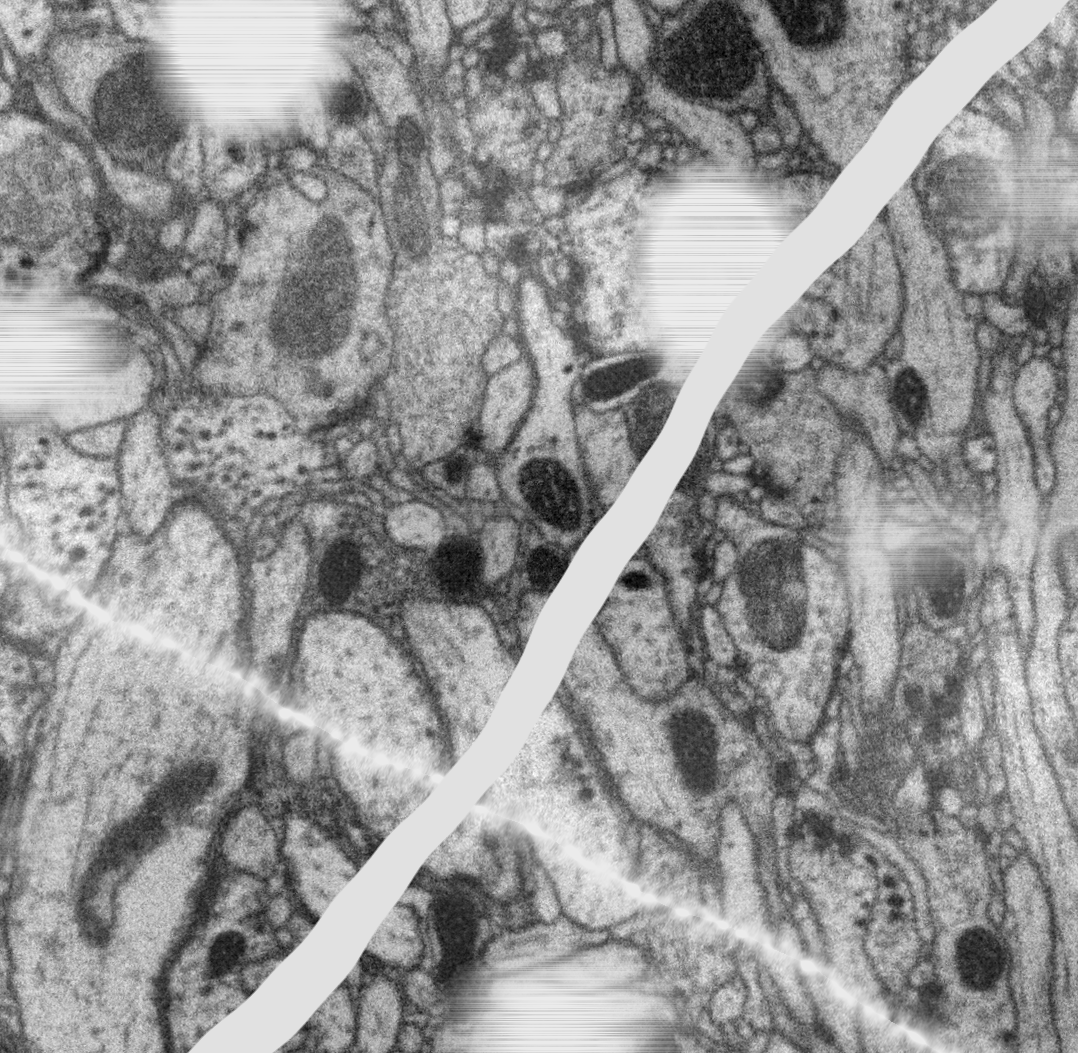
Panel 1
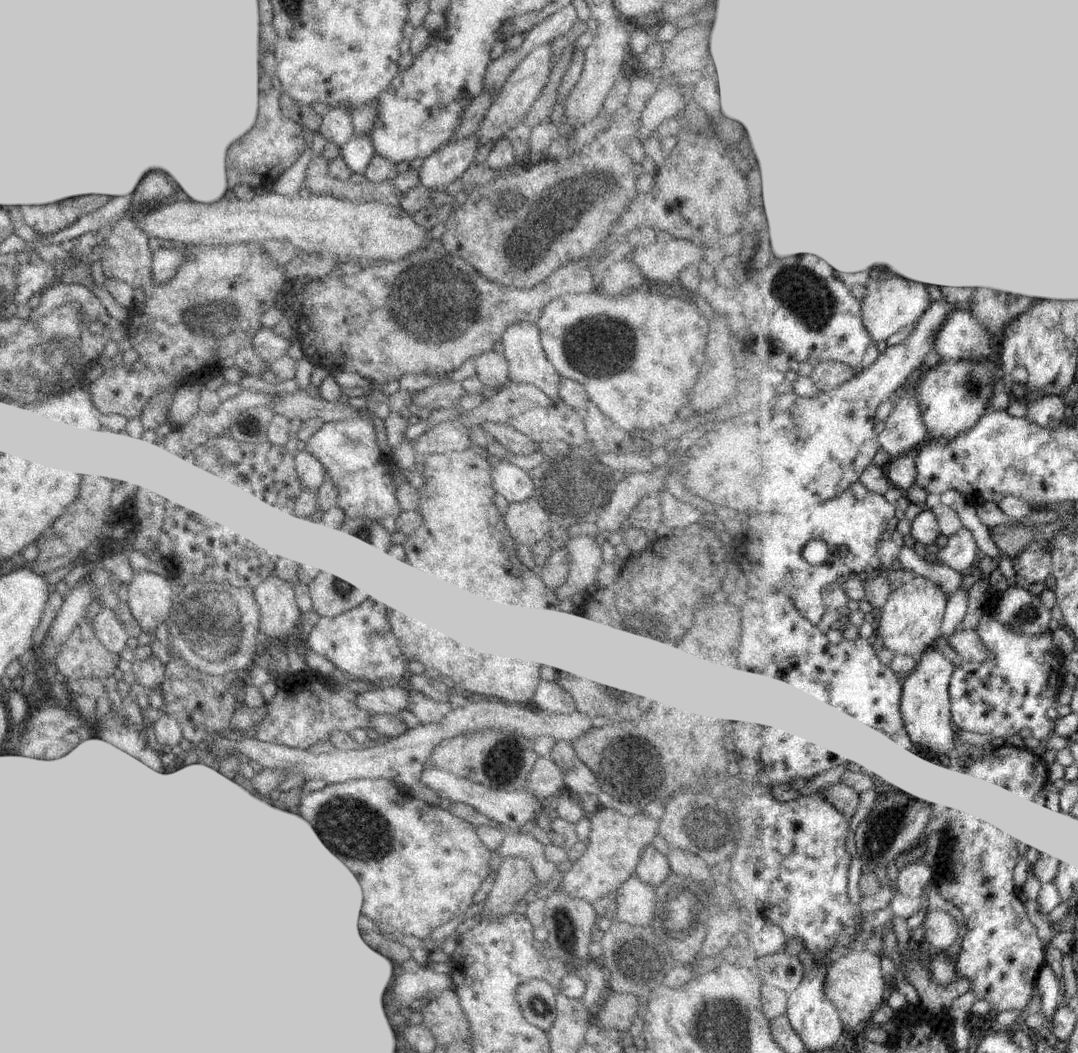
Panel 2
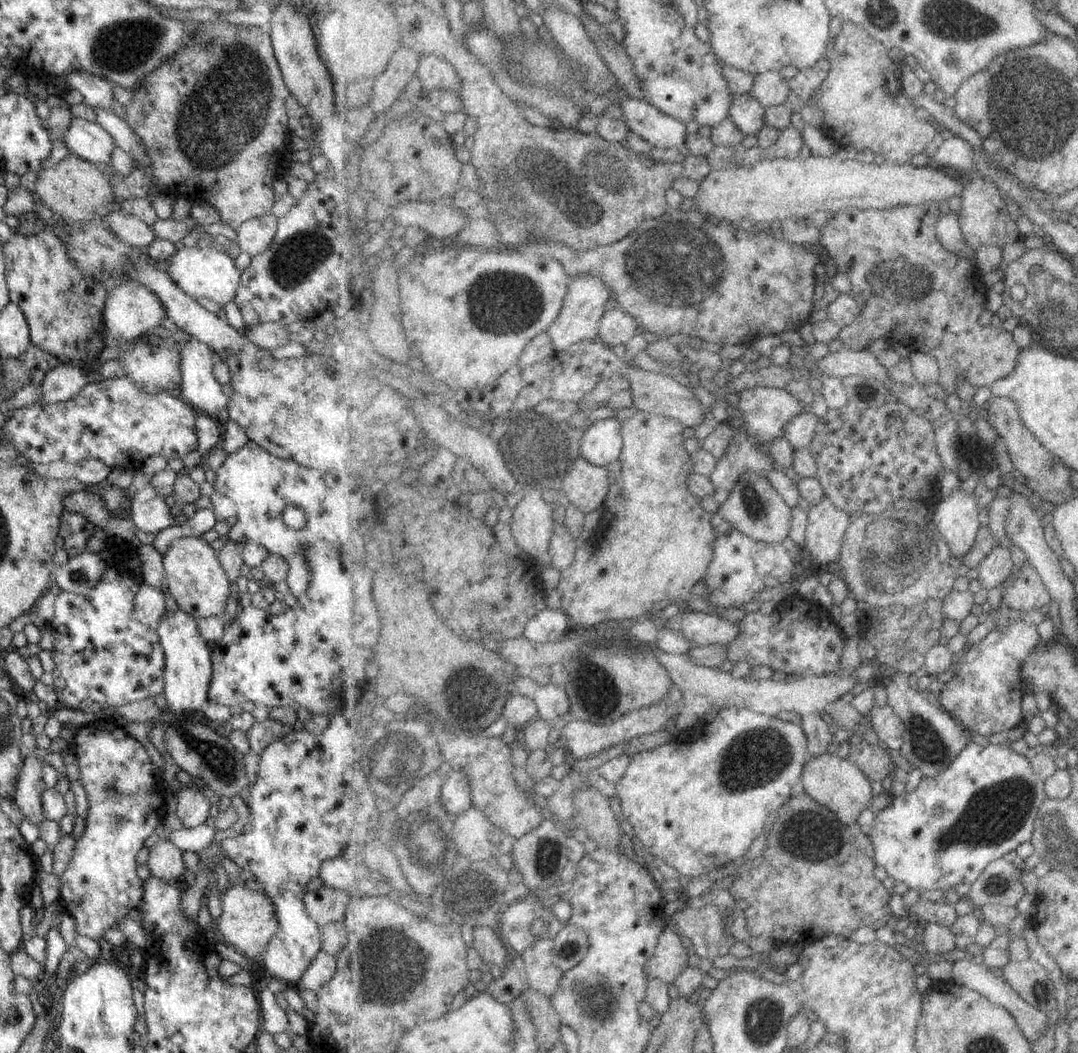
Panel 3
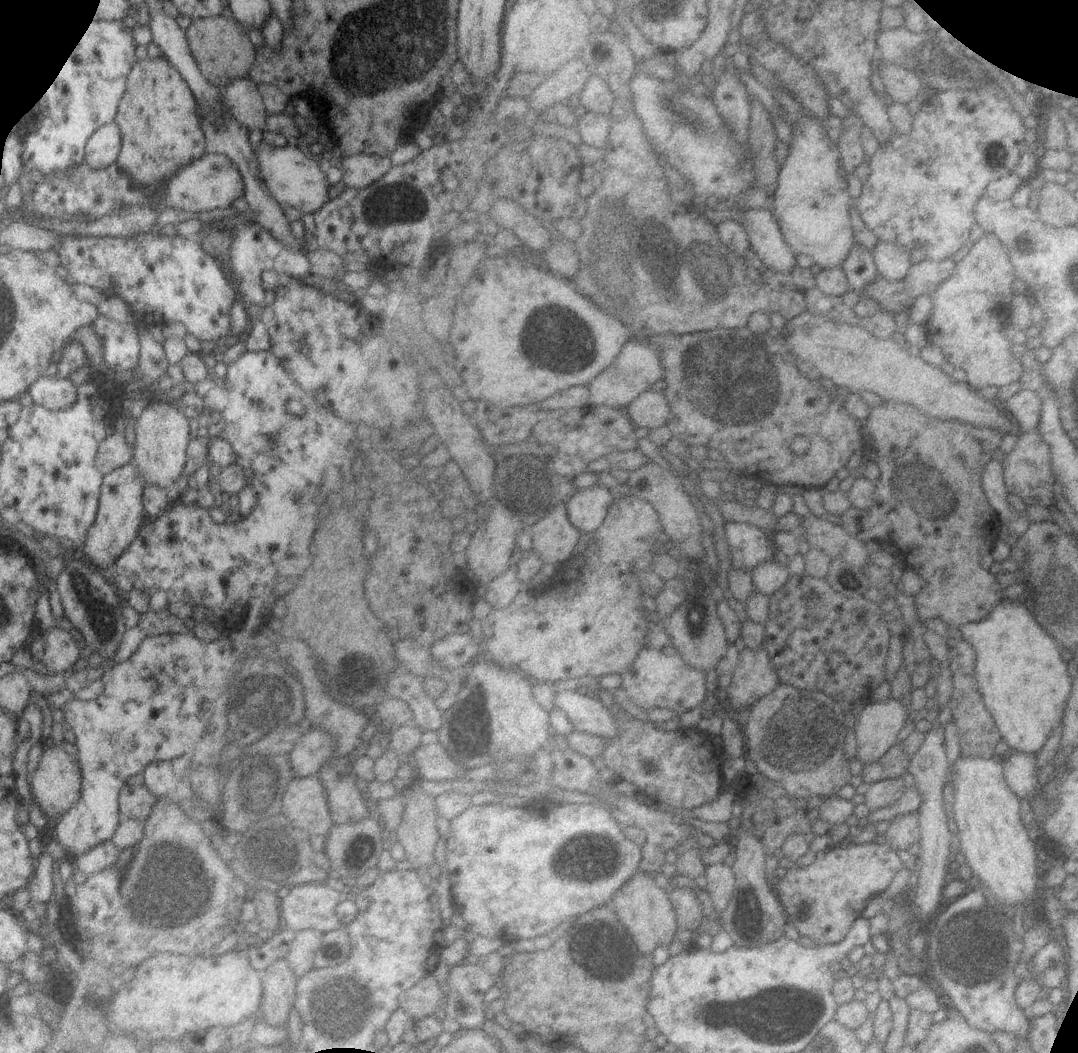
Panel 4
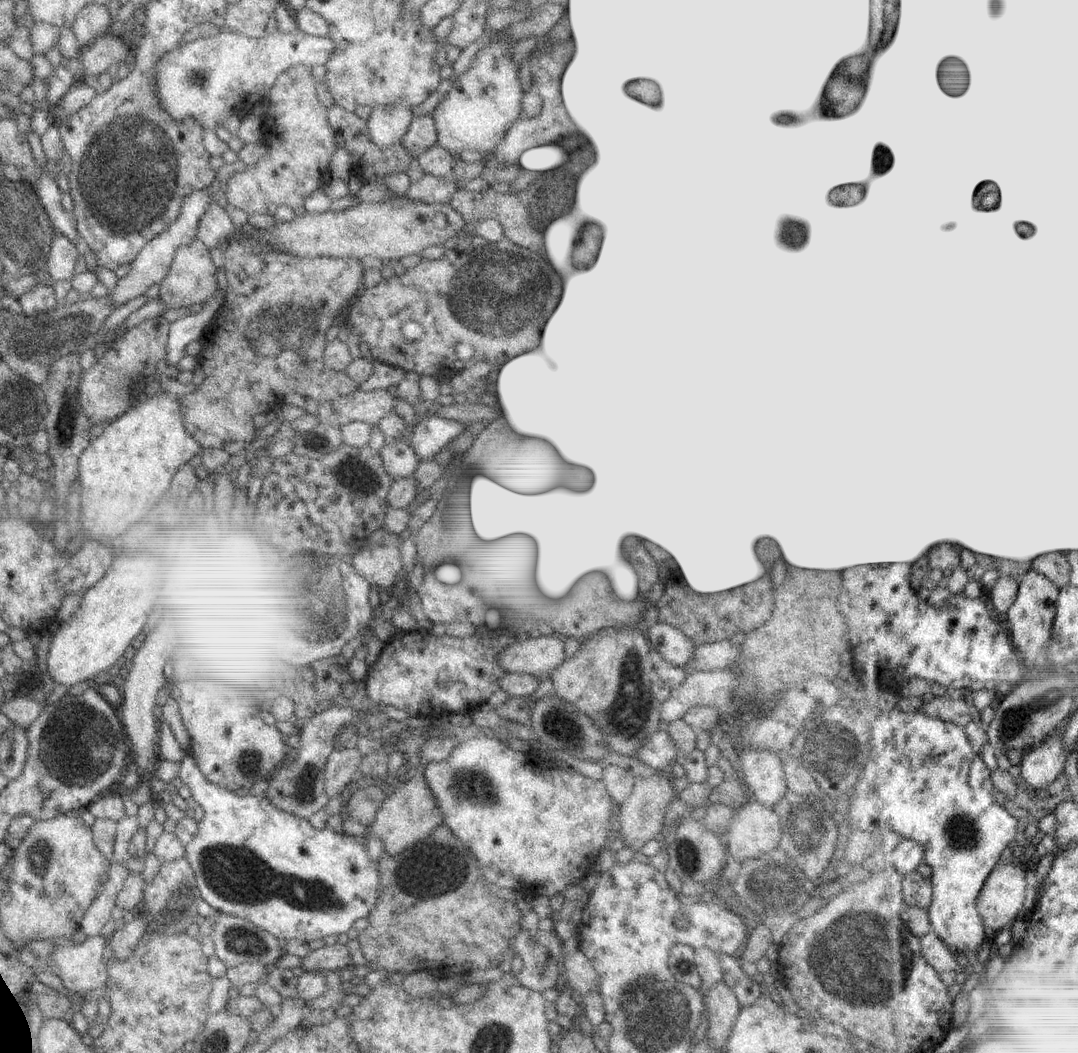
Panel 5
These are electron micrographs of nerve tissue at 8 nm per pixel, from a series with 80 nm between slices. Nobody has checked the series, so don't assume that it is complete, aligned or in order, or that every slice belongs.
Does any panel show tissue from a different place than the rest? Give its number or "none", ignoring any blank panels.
1

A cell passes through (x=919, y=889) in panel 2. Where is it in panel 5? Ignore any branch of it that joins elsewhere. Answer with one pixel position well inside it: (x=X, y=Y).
(x=1039, y=769)

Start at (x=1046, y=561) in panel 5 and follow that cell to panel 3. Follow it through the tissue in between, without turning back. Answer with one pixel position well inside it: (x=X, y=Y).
(x=147, y=606)

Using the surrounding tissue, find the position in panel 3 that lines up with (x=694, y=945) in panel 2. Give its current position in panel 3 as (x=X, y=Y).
(x=413, y=884)

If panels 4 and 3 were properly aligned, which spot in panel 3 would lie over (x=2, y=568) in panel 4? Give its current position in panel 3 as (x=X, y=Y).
(x=103, y=750)

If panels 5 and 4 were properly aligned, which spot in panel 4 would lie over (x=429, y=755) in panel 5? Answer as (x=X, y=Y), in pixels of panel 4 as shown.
(x=641, y=839)

